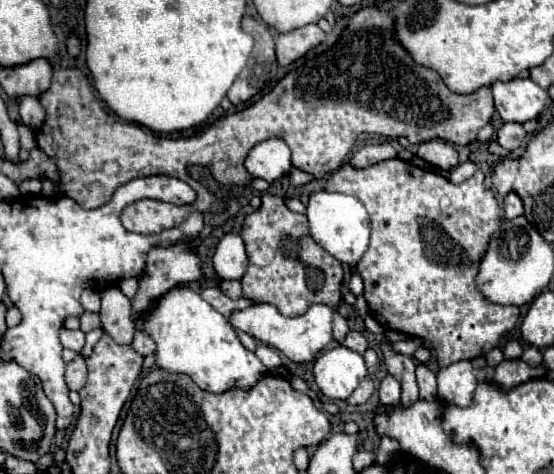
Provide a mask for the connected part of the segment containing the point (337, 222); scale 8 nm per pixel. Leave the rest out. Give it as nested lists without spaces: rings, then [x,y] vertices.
[[[317,192],[309,198],[307,204],[307,218],[309,218],[309,228],[313,240],[323,246],[331,256],[335,256],[339,262],[349,264],[353,270],[361,256],[365,254],[369,246],[369,234],[371,234],[371,224],[369,224],[369,214],[365,206],[347,194],[339,192]]]

